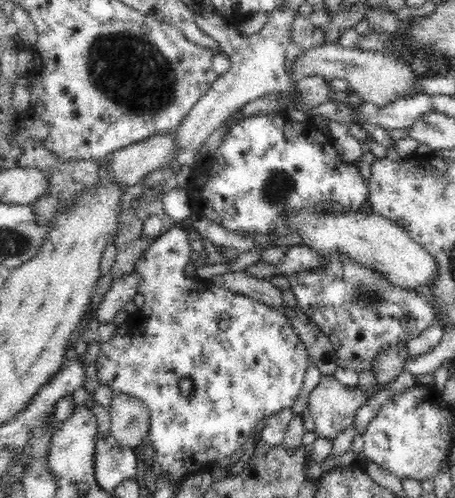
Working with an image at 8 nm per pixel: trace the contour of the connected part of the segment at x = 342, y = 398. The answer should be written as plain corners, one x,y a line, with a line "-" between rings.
334,375
322,376
309,394
305,409
314,420
316,436
333,440
353,424
357,410
369,397
357,386
346,388

